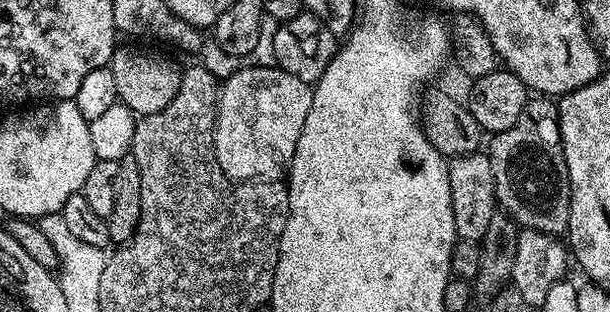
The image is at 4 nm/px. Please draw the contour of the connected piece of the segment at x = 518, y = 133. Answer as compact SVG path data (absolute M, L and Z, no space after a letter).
M546 96L531 97L524 112L520 112L520 120L516 120L512 128L493 135L489 142L488 153L496 184L494 195L501 213L509 216L523 230L551 236L565 235L570 229L570 177L562 151L557 105Z

